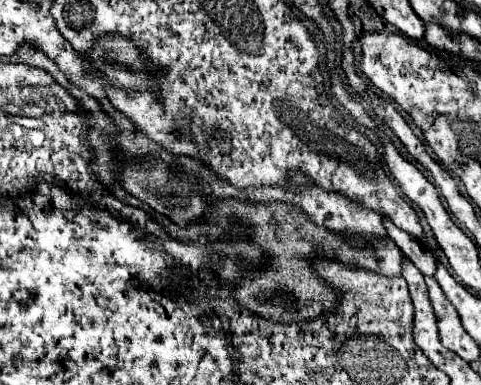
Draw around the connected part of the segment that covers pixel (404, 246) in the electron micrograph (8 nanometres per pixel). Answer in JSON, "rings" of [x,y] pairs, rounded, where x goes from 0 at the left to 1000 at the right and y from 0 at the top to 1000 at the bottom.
{"rings":[[[796,561],[796,587],[805,592],[809,618],[821,623],[821,634],[834,644],[834,655],[888,717],[904,712],[904,665],[875,634],[871,618],[830,597],[821,582],[813,582],[813,571],[800,571]]]}

